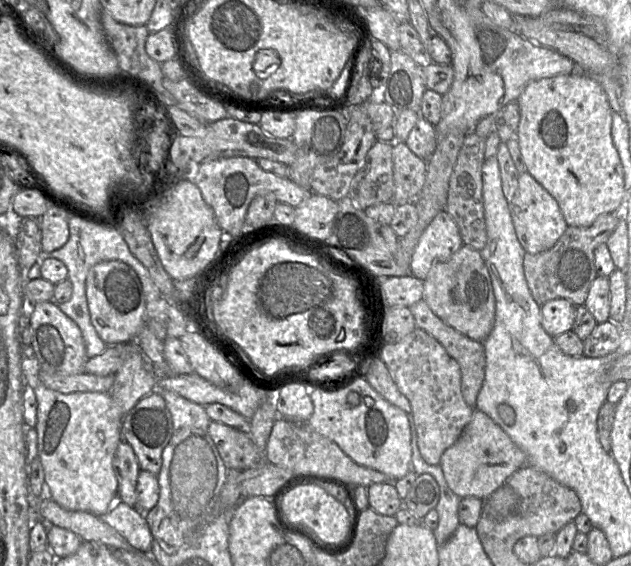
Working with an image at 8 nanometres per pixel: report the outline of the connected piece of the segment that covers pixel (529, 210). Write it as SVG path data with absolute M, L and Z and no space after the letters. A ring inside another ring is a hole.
M529 172L519 175L519 185L510 211L518 240L525 251L531 254L552 248L568 228L556 199Z

